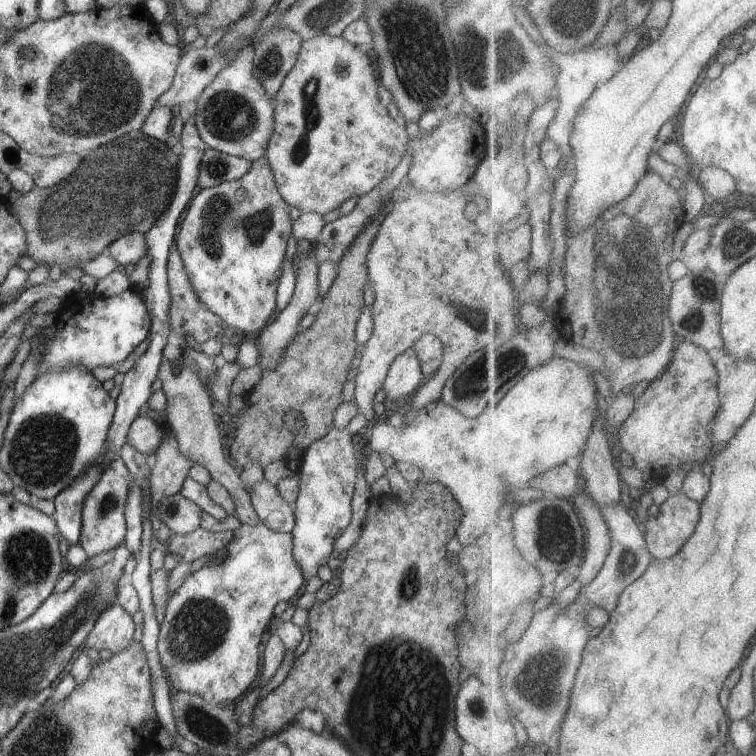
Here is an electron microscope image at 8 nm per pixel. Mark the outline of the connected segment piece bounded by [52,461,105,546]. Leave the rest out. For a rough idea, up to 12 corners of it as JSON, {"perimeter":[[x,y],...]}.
{"perimeter":[[105,464],[90,465],[55,496],[52,516],[70,546],[79,542],[83,504]]}

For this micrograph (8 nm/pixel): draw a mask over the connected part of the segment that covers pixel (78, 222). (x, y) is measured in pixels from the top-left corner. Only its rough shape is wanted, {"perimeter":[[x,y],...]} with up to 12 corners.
{"perimeter":[[141,129],[6,195],[37,264],[155,225],[179,158]]}

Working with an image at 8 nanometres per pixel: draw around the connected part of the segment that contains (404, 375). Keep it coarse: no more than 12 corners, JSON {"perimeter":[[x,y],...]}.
{"perimeter":[[414,347],[399,354],[382,386],[385,402],[408,403],[424,379]]}

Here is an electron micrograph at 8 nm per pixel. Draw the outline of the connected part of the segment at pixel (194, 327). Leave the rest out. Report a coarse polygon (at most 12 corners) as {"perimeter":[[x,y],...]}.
{"perimeter":[[180,253],[167,258],[173,339],[218,338],[245,333],[216,316],[193,291]]}

